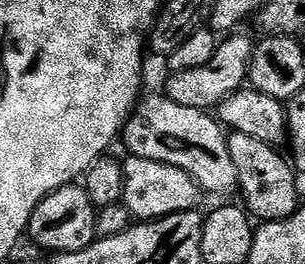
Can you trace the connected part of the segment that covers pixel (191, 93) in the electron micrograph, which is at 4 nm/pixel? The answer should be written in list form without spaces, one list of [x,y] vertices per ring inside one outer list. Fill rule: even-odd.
[[[232,33],[221,38],[216,45],[214,57],[206,61],[206,65],[198,65],[198,69],[182,69],[169,74],[168,84],[162,87],[174,105],[186,105],[186,109],[198,109],[211,112],[219,108],[235,91],[241,90],[248,83],[248,70],[252,60],[253,40],[248,40],[244,33]]]

